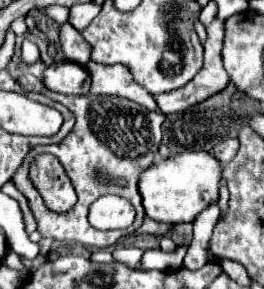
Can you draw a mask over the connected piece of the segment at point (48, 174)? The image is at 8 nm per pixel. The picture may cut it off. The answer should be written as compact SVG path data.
M39 154L33 160L31 178L37 192L45 196L45 204L49 210L65 212L77 202L77 194L61 162L53 154Z

